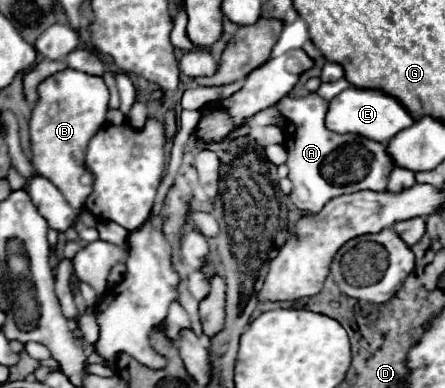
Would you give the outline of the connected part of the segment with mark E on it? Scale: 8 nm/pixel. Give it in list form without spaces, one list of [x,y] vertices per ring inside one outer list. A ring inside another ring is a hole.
[[[347,87],[345,91],[341,91],[339,95],[335,95],[329,101],[325,125],[327,125],[327,129],[331,129],[335,133],[355,133],[355,135],[363,135],[365,139],[375,139],[379,143],[387,143],[399,131],[403,131],[405,127],[411,127],[413,119],[409,117],[407,109],[397,99],[393,99],[381,91]]]

